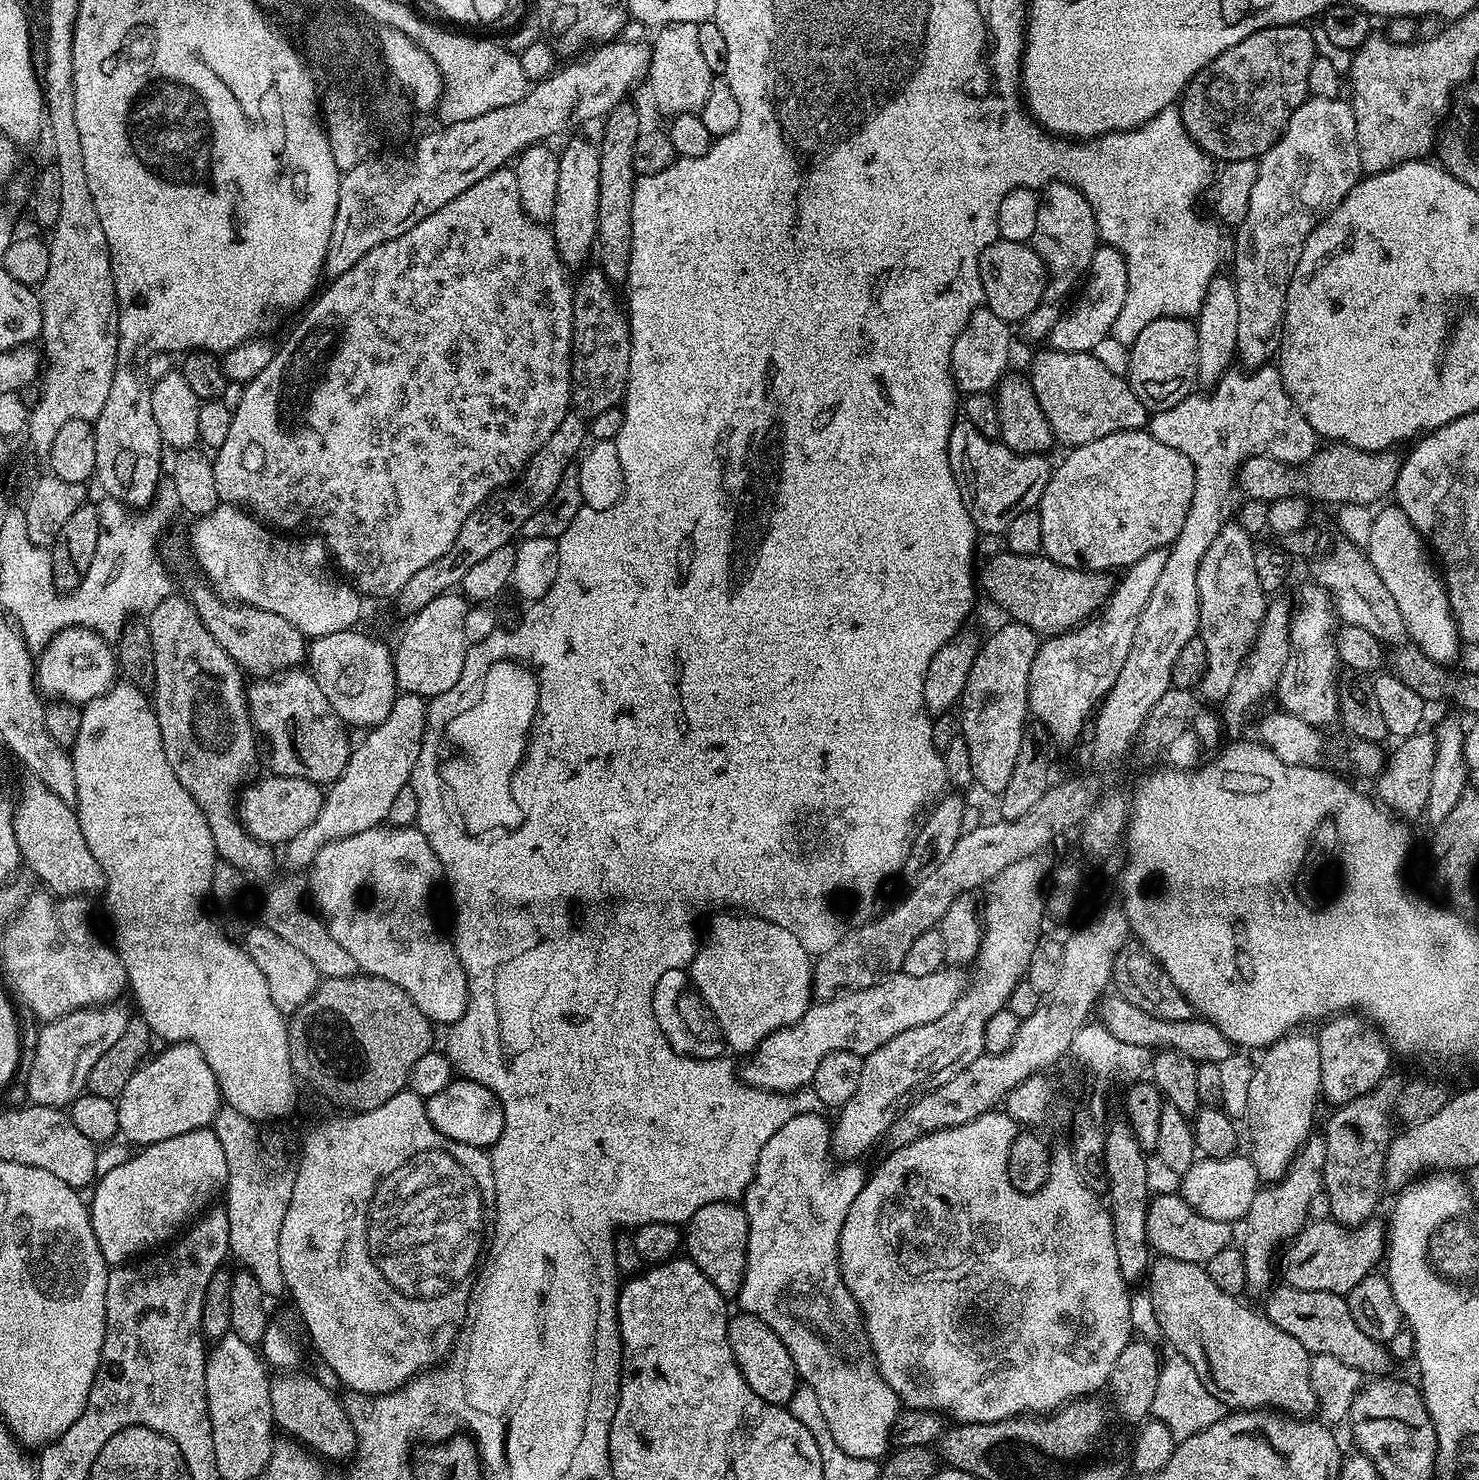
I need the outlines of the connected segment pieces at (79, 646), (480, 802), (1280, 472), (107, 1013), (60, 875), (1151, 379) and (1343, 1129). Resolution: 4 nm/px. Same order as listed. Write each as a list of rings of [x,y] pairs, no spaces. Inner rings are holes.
[[[61,628],[38,653],[35,665],[36,686],[45,697],[52,696],[50,698],[53,701],[68,701],[77,706],[83,706],[90,700],[105,696],[118,680],[118,661],[113,645],[92,628]]]
[[[513,659],[503,660],[490,666],[482,686],[482,698],[478,698],[466,714],[458,714],[458,718],[452,720],[452,736],[456,736],[456,744],[464,748],[465,756],[464,760],[452,760],[452,764],[448,764],[448,784],[456,788],[456,796],[460,796],[460,804],[464,804],[464,816],[468,816],[472,828],[496,828],[496,824],[516,824],[516,820],[520,820],[520,812],[516,812],[516,804],[512,804],[512,796],[508,796],[509,775],[513,773],[516,756],[526,746],[524,731],[532,720],[535,700],[534,674]]]
[[[1332,442],[1324,447],[1321,447],[1303,466],[1288,464],[1285,460],[1278,460],[1268,454],[1246,457],[1239,463],[1238,471],[1240,488],[1245,492],[1243,495],[1249,500],[1271,502],[1303,494],[1305,497],[1313,496],[1316,500],[1325,500],[1326,503],[1332,504],[1331,506],[1341,504],[1376,506],[1381,503],[1379,500],[1383,496],[1393,495],[1402,463],[1399,451],[1360,452],[1354,446],[1339,442]]]
[[[124,1002],[79,1008],[57,1020],[49,1020],[36,1036],[36,1053],[28,1068],[28,1100],[33,1104],[67,1109],[87,1089],[88,1075],[94,1062],[118,1042],[126,1030],[130,1011]]]
[[[29,779],[24,789],[19,789],[15,801],[14,836],[23,863],[41,880],[47,891],[60,896],[79,896],[96,892],[105,887],[104,871],[98,866],[86,838],[82,838],[82,826],[76,817],[75,807],[69,801],[58,798],[38,779]]]
[[[1163,316],[1131,344],[1129,366],[1126,375],[1128,385],[1134,390],[1138,402],[1149,413],[1161,412],[1170,406],[1178,406],[1187,396],[1193,395],[1198,384],[1198,334],[1195,323],[1183,316]]]
[[[1389,1074],[1370,1094],[1339,1105],[1324,1126],[1326,1166],[1322,1190],[1330,1198],[1331,1219],[1344,1228],[1358,1228],[1377,1215],[1376,1203],[1384,1184],[1384,1163],[1394,1139],[1394,1131],[1388,1123],[1394,1120],[1401,1095],[1402,1080]]]

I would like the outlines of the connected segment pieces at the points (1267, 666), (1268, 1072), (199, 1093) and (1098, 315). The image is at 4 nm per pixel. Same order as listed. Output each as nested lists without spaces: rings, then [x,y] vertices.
[[[1273,599],[1269,603],[1268,609],[1264,611],[1264,621],[1260,627],[1260,635],[1255,648],[1248,653],[1243,666],[1238,670],[1238,678],[1234,678],[1234,686],[1230,694],[1222,702],[1222,724],[1232,738],[1239,737],[1240,731],[1244,728],[1244,723],[1248,720],[1248,711],[1256,708],[1269,695],[1275,693],[1278,682],[1282,678],[1282,670],[1290,667],[1288,659],[1292,643],[1290,642],[1290,632],[1292,630],[1293,609],[1288,608],[1284,600]]]
[[[1293,1030],[1280,1040],[1275,1040],[1271,1046],[1263,1049],[1264,1056],[1253,1067],[1250,1078],[1250,1098],[1246,1098],[1246,1121],[1248,1120],[1248,1136],[1252,1139],[1250,1159],[1258,1170],[1261,1181],[1275,1182],[1286,1174],[1290,1162],[1300,1152],[1309,1136],[1313,1135],[1312,1123],[1316,1120],[1316,1103],[1321,1103],[1320,1091],[1320,1055],[1318,1042],[1313,1033],[1308,1030]]]
[[[177,1041],[167,1045],[166,1050],[158,1056],[153,1055],[146,1063],[137,1068],[130,1082],[120,1096],[117,1097],[119,1116],[119,1133],[126,1136],[136,1146],[147,1146],[165,1141],[166,1138],[177,1137],[178,1134],[190,1130],[209,1127],[216,1119],[219,1108],[222,1108],[222,1097],[217,1078],[206,1062],[205,1056],[192,1041]]]
[[[1101,243],[1090,262],[1083,284],[1084,293],[1077,298],[1076,305],[1069,312],[1065,311],[1058,322],[1054,322],[1054,330],[1048,336],[1047,343],[1055,351],[1092,352],[1098,342],[1111,337],[1114,318],[1118,318],[1122,306],[1126,306],[1128,293],[1128,263],[1122,253]]]

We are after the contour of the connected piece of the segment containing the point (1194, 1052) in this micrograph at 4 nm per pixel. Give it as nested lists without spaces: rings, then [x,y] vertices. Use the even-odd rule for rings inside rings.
[[[1115,994],[1105,995],[1100,1002],[1100,1022],[1109,1030],[1114,1038],[1124,1044],[1138,1045],[1151,1050],[1173,1049],[1184,1053],[1197,1063],[1224,1063],[1226,1058],[1234,1054],[1234,1046],[1226,1039],[1217,1027],[1203,1018],[1170,1022],[1168,1019],[1154,1018],[1149,1012],[1142,1011],[1133,1003],[1126,1002]]]

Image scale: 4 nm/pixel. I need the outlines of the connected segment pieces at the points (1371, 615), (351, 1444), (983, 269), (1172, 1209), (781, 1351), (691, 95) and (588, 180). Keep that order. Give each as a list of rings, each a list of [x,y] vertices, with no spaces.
[[[1343,547],[1334,549],[1329,556],[1321,555],[1315,561],[1317,562],[1315,583],[1321,584],[1328,591],[1338,611],[1339,619],[1344,624],[1362,626],[1362,630],[1370,630],[1374,638],[1390,646],[1405,643],[1409,635],[1406,622],[1402,618],[1402,610],[1398,610],[1398,602],[1394,602],[1394,597],[1390,594],[1390,590],[1386,590],[1382,578],[1378,578],[1378,570],[1374,570],[1367,555],[1359,547]]]
[[[284,1370],[271,1377],[270,1410],[279,1431],[281,1428],[282,1431],[289,1432],[293,1441],[307,1446],[321,1457],[330,1456],[334,1460],[344,1460],[356,1452],[354,1426],[344,1409],[341,1397],[336,1397],[322,1381],[307,1376],[304,1370]]]
[[[1001,238],[986,246],[986,250],[982,250],[980,273],[984,304],[994,314],[998,314],[998,318],[1009,322],[1023,322],[1042,303],[1050,279],[1048,269],[1044,266],[1044,259],[1031,243],[1006,241]]]
[[[1179,1194],[1153,1195],[1148,1205],[1146,1234],[1153,1253],[1178,1258],[1178,1262],[1208,1265],[1214,1254],[1226,1250],[1233,1243],[1232,1228],[1233,1225],[1229,1221],[1206,1218],[1198,1214],[1198,1210],[1191,1208]]]
[[[747,1314],[739,1315],[729,1319],[728,1337],[730,1350],[738,1362],[738,1370],[742,1370],[742,1378],[746,1378],[750,1390],[754,1390],[758,1398],[771,1404],[787,1405],[788,1399],[796,1393],[798,1377],[786,1346],[782,1346],[782,1338],[778,1338],[778,1334],[774,1334],[766,1322]]]
[[[674,22],[661,27],[650,40],[652,61],[648,67],[646,85],[652,91],[651,103],[665,117],[671,118],[687,112],[699,113],[710,94],[714,73],[706,62],[698,46],[698,24],[694,22]]]
[[[572,140],[565,146],[564,152],[559,153],[559,158],[558,195],[554,201],[550,227],[560,261],[565,269],[573,270],[572,268],[579,269],[589,263],[588,247],[596,244],[600,150],[593,141],[591,144],[588,140]]]

